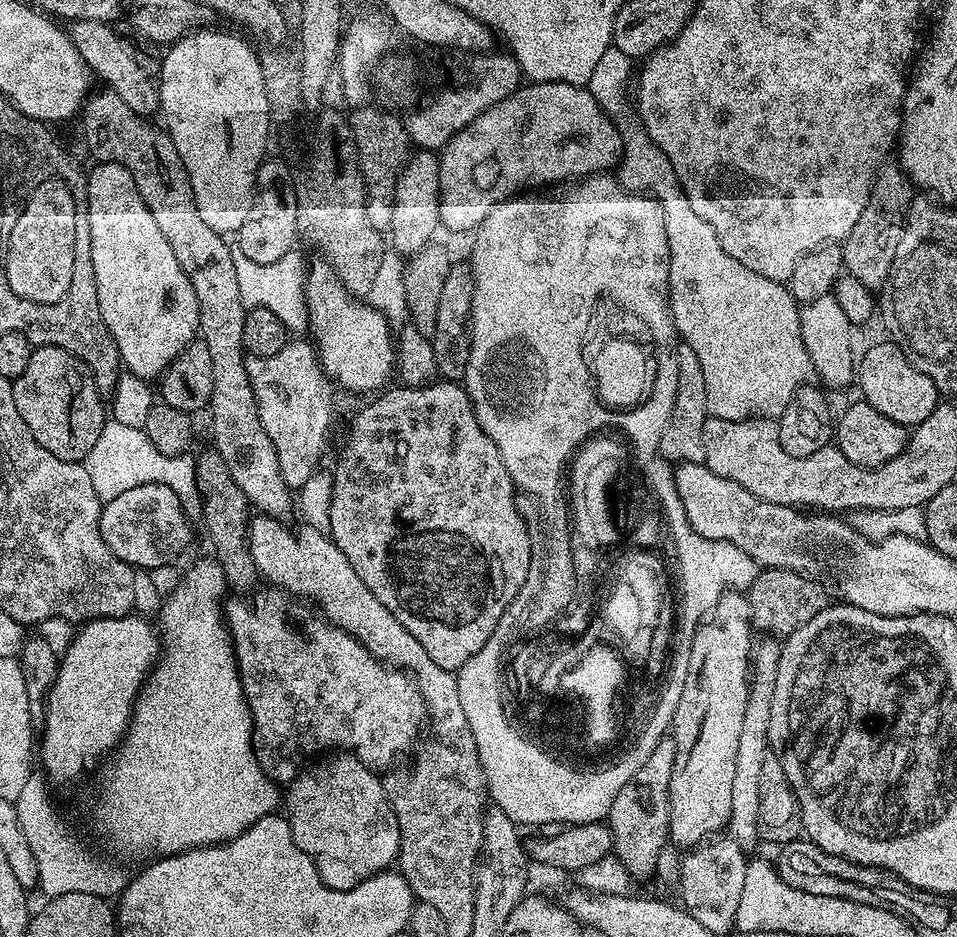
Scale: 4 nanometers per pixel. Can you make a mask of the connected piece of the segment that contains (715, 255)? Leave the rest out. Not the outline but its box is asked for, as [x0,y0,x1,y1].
[666,228,810,420]

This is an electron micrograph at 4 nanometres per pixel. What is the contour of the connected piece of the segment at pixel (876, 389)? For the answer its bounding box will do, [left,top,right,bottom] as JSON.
[854,342,938,428]

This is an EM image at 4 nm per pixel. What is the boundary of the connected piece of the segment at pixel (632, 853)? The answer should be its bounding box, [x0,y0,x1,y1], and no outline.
[606,738,674,881]

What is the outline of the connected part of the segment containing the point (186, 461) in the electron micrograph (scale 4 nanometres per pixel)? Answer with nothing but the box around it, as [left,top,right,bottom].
[82,422,197,505]

